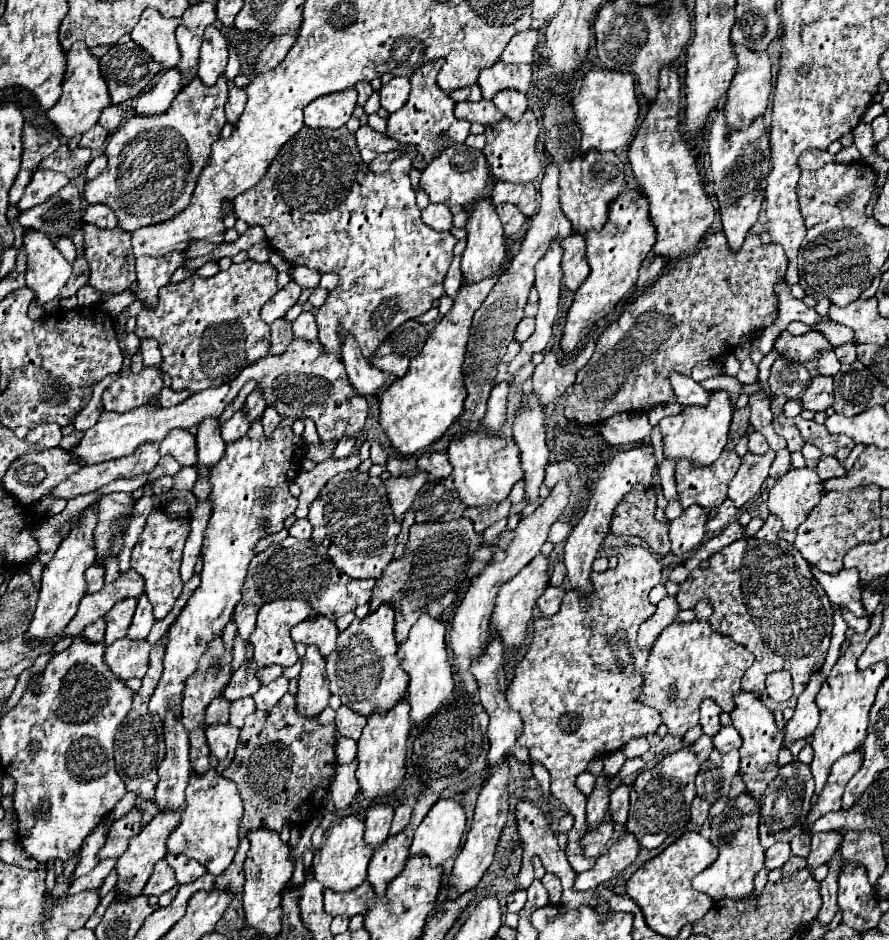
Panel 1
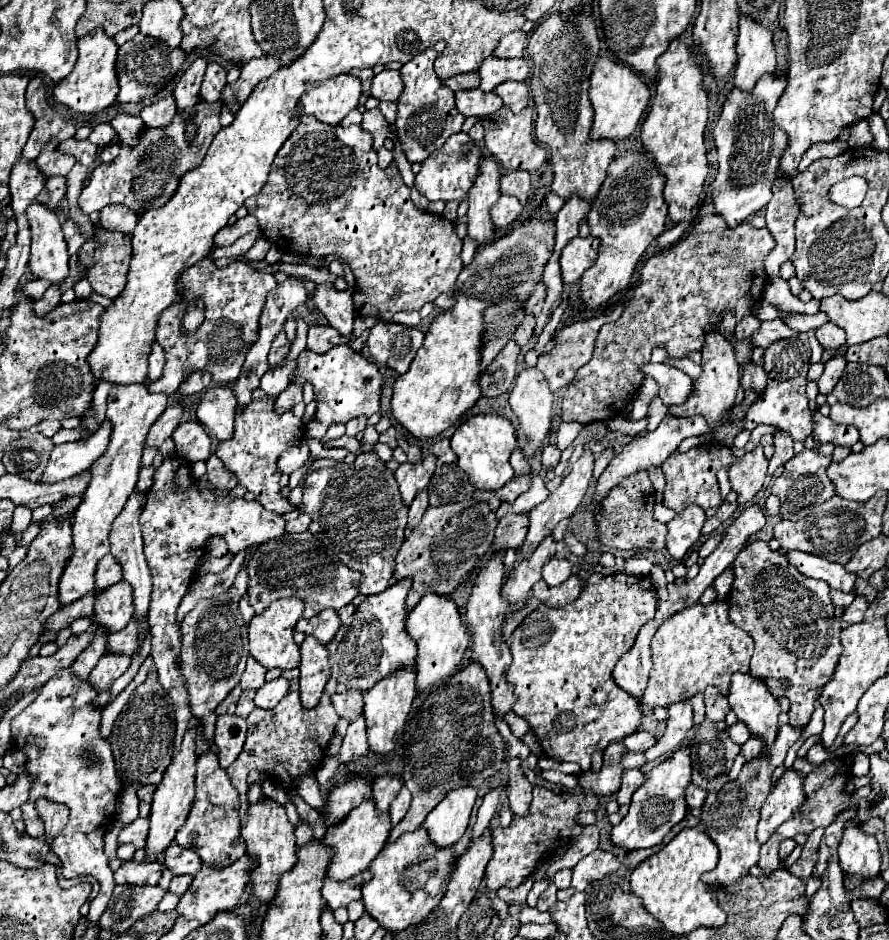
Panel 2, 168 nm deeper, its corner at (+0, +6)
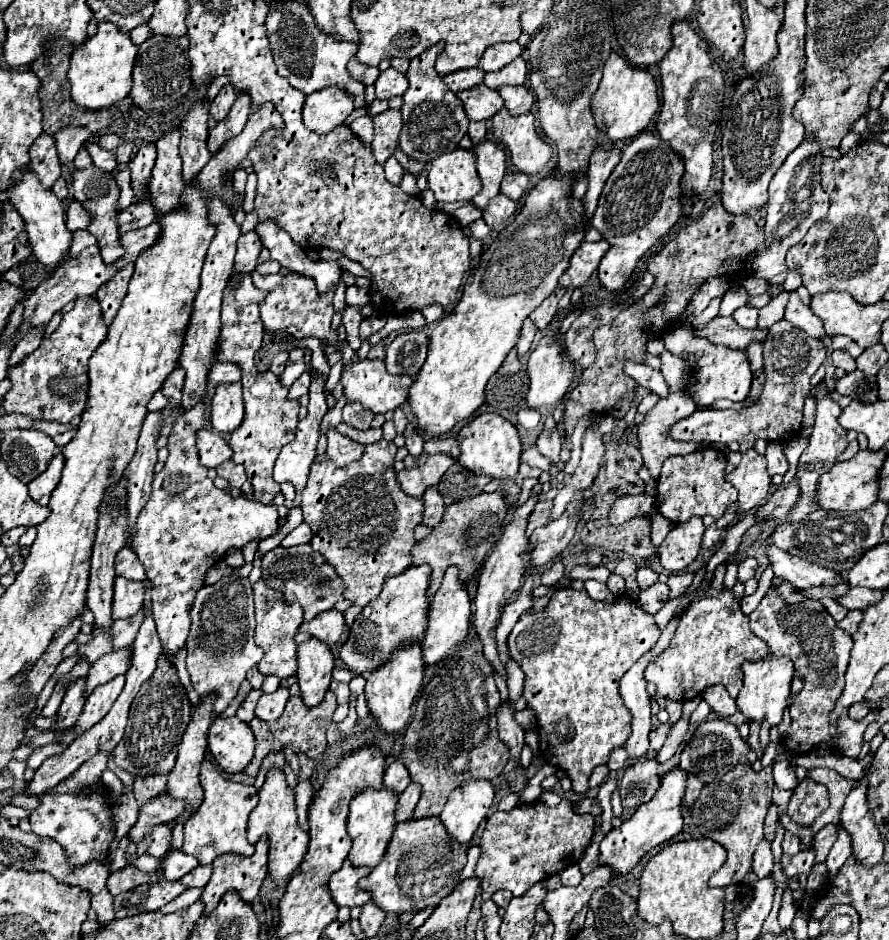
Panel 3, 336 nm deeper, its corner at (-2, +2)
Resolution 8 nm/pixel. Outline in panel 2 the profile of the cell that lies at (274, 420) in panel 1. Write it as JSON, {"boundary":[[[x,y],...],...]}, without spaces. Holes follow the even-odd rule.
{"boundary":[[[289,385],[285,391],[279,393],[279,397],[275,399],[275,413],[285,413],[287,409],[291,409],[293,405],[303,401],[303,391],[299,385]]]}

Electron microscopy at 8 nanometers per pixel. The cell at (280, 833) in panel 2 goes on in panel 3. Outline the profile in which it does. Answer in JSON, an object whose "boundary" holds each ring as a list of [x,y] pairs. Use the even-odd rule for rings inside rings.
{"boundary":[[[269,769],[267,779],[259,791],[259,805],[253,809],[249,817],[247,837],[251,843],[257,843],[263,835],[269,837],[269,875],[275,881],[291,877],[299,871],[303,855],[307,853],[309,835],[299,827],[297,813],[295,813],[295,793],[287,785],[285,773],[281,769]]]}

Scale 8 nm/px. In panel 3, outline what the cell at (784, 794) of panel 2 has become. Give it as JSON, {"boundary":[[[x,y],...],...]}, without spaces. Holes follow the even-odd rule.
{"boundary":[[[761,841],[755,855],[753,855],[753,873],[761,877],[771,877],[773,875],[773,853],[771,853],[771,843]]]}

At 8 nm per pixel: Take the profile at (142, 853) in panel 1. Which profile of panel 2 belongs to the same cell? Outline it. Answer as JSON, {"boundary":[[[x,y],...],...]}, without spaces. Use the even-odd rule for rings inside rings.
{"boundary":[[[189,729],[183,737],[181,743],[181,751],[173,757],[171,765],[167,767],[163,781],[157,785],[157,791],[153,795],[153,805],[151,805],[151,827],[149,827],[149,835],[147,835],[147,845],[145,845],[145,859],[153,861],[157,859],[159,853],[163,853],[171,843],[175,833],[179,831],[179,827],[185,823],[191,803],[195,799],[195,729]]]}

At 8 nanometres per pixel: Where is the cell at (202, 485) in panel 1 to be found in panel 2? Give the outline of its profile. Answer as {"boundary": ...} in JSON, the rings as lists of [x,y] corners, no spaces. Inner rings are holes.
{"boundary":[[[211,455],[211,457],[207,459],[207,479],[209,479],[209,483],[211,483],[215,489],[219,489],[219,491],[223,491],[223,489],[233,489],[233,487],[235,487],[235,475],[229,473],[215,455]]]}

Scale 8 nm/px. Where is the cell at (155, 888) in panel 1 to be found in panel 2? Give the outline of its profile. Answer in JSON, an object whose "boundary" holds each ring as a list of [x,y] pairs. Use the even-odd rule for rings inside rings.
{"boundary":[[[141,861],[141,863],[123,863],[115,871],[115,883],[117,885],[158,885],[163,875],[163,865],[159,861]]]}

